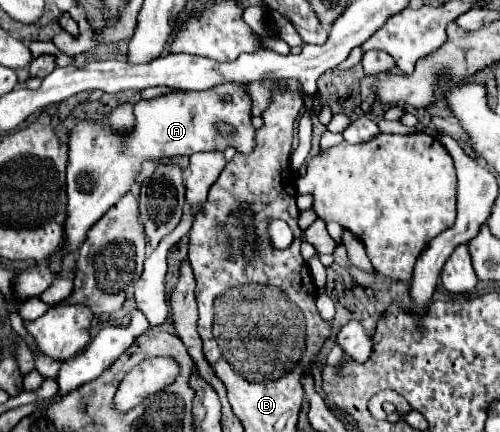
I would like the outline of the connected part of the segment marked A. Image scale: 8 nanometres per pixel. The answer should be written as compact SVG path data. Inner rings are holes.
M224 82L206 92L194 90L174 90L164 96L152 100L140 100L134 104L134 126L128 132L114 132L108 122L100 120L78 120L70 132L68 148L70 160L66 168L66 192L68 192L68 218L66 218L66 248L50 258L48 264L56 266L34 266L26 268L16 278L16 296L30 298L40 296L56 276L58 262L64 260L66 254L78 250L78 246L86 240L86 234L98 218L104 216L124 194L132 190L136 184L142 164L146 160L160 162L164 158L190 156L192 152L224 152L228 146L236 148L240 154L254 152L256 128L252 126L252 100L248 94L248 84ZM220 94L230 96L230 102L218 102ZM216 122L228 122L236 128L232 138L220 138L216 134Z

